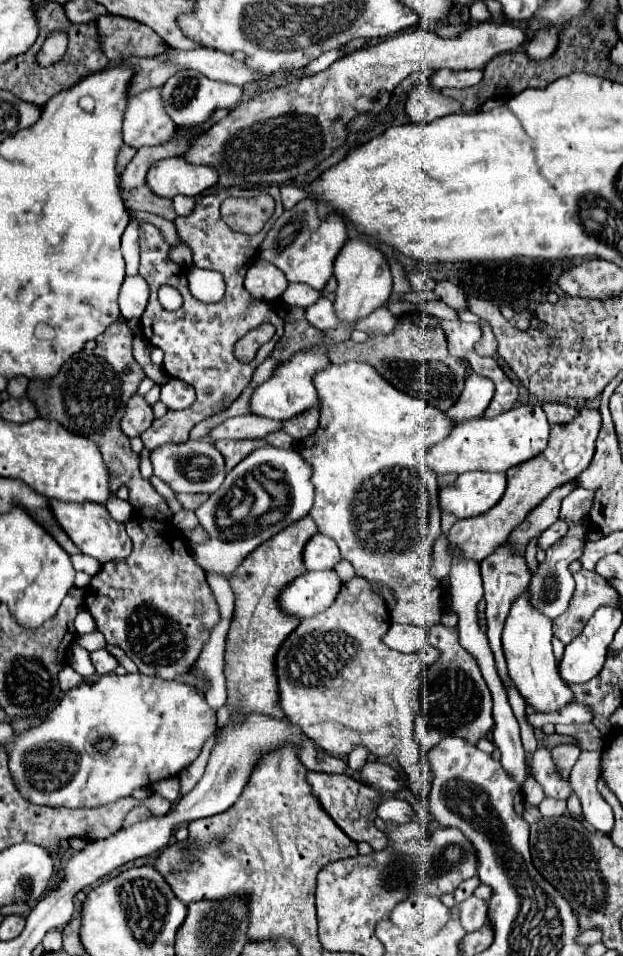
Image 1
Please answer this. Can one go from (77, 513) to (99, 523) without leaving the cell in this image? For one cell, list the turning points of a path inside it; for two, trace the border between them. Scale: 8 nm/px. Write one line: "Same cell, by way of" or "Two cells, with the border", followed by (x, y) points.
Same cell, by way of (88, 519)

